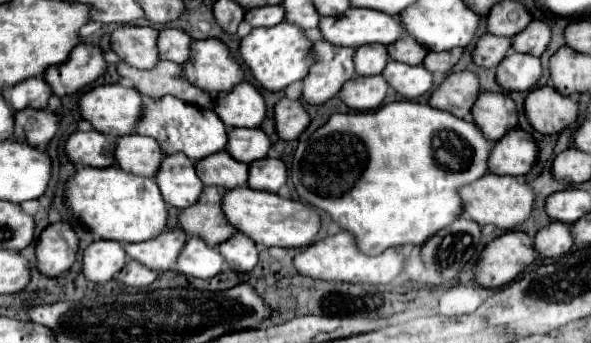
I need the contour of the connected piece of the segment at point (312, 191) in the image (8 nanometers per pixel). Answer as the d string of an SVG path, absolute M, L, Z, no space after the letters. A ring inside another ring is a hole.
M395 101L395 103L383 105L375 111L367 111L367 113L335 113L335 115L331 115L323 127L319 127L307 141L301 141L297 145L297 151L295 151L293 163L291 163L291 181L295 185L297 195L303 201L307 201L309 205L329 213L329 217L341 229L345 229L347 233L351 233L355 237L359 251L363 251L365 255L379 255L385 249L397 247L397 245L423 245L439 229L451 225L455 221L455 217L459 217L463 211L457 189L467 185L467 183L473 183L475 179L479 179L487 173L489 151L491 151L491 143L483 137L483 133L475 127L475 123L459 119L447 111L439 111L439 109L433 109L433 107L417 103L417 101Z

